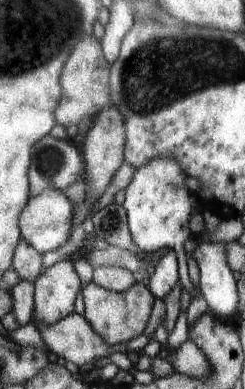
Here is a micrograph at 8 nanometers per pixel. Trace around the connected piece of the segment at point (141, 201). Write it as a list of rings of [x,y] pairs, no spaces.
[[[152,158],[136,169],[132,180],[126,187],[124,210],[127,212],[127,222],[131,230],[132,242],[142,252],[154,252],[158,248],[172,248],[182,254],[182,244],[188,238],[190,214],[202,210],[199,200],[190,198],[184,188],[184,174],[174,160],[168,158]]]

